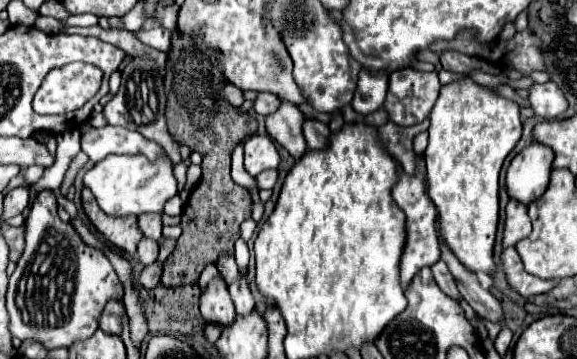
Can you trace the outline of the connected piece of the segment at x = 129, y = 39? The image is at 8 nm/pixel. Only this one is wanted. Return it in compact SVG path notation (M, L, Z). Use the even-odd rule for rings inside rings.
M96 24L96 26L88 26L88 28L76 28L76 26L72 26L70 32L72 32L72 34L82 34L82 36L96 36L96 38L100 38L100 40L106 40L106 42L110 42L110 44L122 48L122 50L128 52L130 56L132 56L132 54L150 54L150 58L156 58L158 68L164 70L166 54L160 52L160 50L154 50L154 48L144 46L144 44L142 44L132 32L128 32L128 30L114 30L114 28L104 30L104 28L100 28L100 26Z

